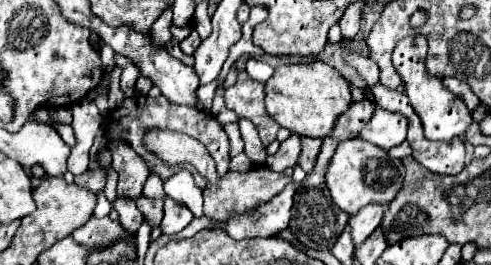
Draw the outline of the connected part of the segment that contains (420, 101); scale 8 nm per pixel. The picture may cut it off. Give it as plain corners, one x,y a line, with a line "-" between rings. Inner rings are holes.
413,35
413,37
401,39
401,43
397,43
397,47
393,51
393,67
397,69
397,73
403,79
405,93
423,123
425,137
433,139
433,141
451,141
455,137
463,137
465,131
469,129
469,125
473,123
469,109
457,95
449,93
443,87
441,79
429,77
425,73
425,57
427,57
427,39
423,35

